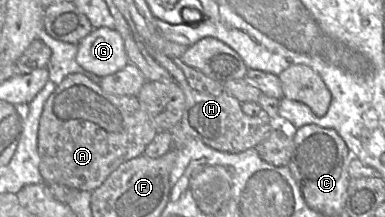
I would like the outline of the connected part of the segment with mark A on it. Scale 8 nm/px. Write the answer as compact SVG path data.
M81 73L69 74L48 97L40 118L40 174L47 184L92 193L122 163L143 154L156 133L137 96L114 95Z

